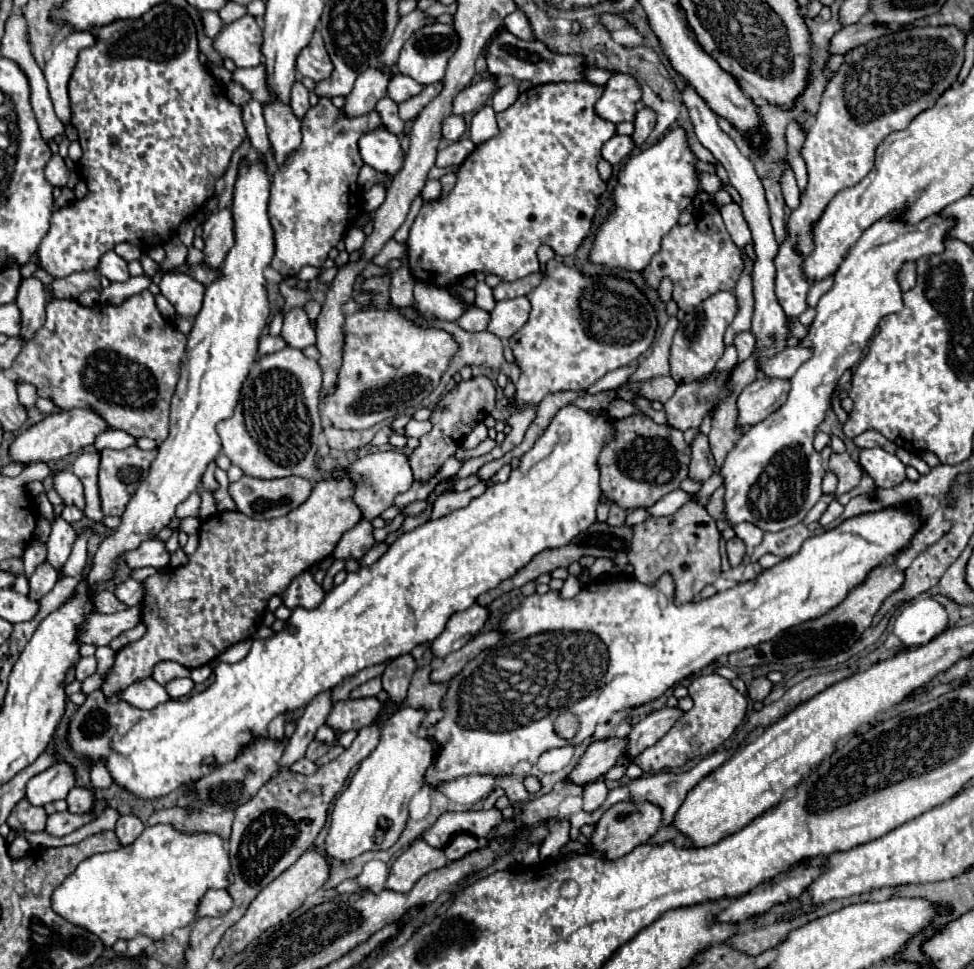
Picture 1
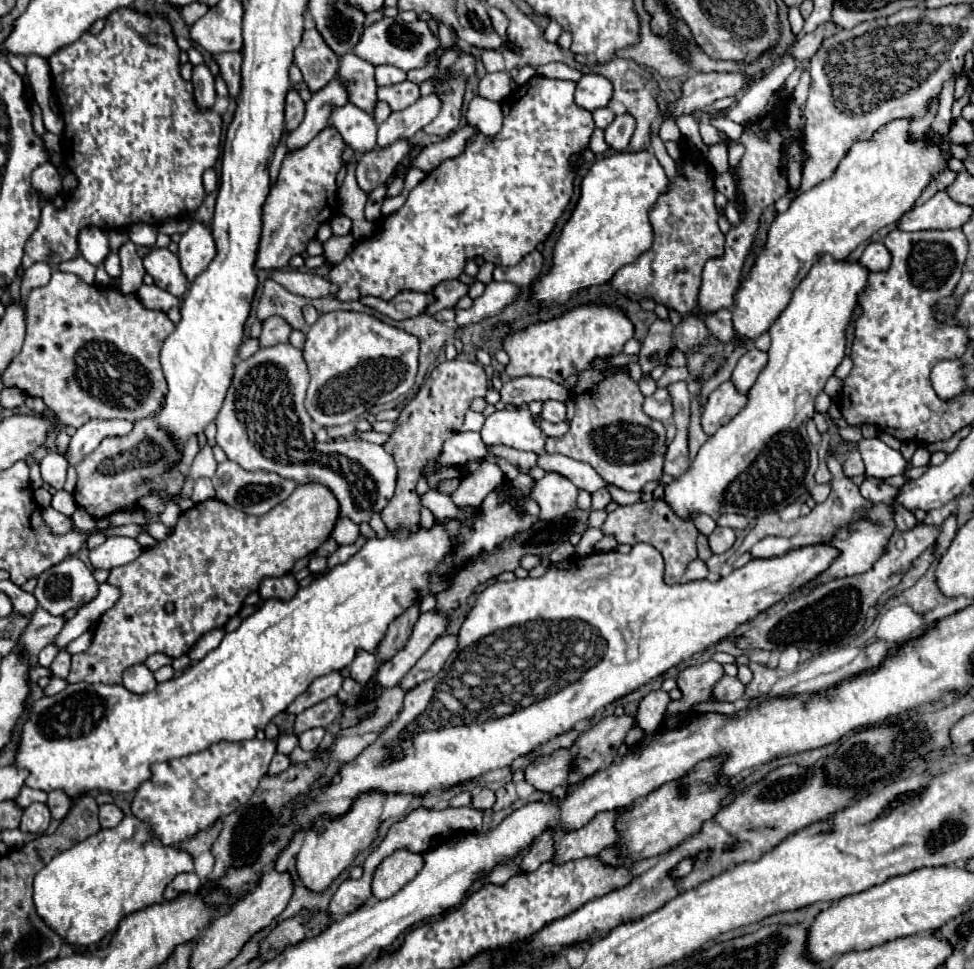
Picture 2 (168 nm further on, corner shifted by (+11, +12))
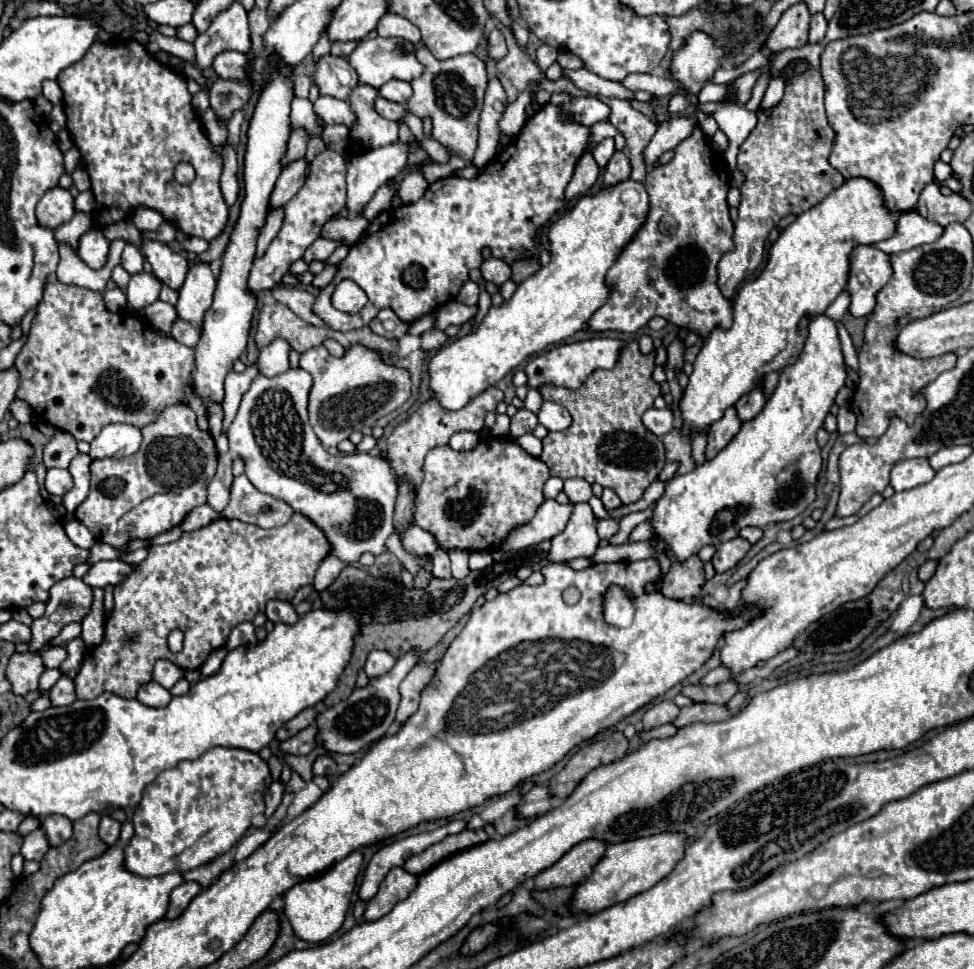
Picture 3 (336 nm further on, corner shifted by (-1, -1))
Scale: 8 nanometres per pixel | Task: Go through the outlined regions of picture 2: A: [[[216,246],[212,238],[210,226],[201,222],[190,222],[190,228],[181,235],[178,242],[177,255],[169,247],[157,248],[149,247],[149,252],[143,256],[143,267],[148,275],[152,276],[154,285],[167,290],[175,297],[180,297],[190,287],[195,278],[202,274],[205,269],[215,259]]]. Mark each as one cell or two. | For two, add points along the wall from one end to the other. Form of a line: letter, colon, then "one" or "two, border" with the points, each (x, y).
A: two, border (177, 255), (180, 270), (189, 284)

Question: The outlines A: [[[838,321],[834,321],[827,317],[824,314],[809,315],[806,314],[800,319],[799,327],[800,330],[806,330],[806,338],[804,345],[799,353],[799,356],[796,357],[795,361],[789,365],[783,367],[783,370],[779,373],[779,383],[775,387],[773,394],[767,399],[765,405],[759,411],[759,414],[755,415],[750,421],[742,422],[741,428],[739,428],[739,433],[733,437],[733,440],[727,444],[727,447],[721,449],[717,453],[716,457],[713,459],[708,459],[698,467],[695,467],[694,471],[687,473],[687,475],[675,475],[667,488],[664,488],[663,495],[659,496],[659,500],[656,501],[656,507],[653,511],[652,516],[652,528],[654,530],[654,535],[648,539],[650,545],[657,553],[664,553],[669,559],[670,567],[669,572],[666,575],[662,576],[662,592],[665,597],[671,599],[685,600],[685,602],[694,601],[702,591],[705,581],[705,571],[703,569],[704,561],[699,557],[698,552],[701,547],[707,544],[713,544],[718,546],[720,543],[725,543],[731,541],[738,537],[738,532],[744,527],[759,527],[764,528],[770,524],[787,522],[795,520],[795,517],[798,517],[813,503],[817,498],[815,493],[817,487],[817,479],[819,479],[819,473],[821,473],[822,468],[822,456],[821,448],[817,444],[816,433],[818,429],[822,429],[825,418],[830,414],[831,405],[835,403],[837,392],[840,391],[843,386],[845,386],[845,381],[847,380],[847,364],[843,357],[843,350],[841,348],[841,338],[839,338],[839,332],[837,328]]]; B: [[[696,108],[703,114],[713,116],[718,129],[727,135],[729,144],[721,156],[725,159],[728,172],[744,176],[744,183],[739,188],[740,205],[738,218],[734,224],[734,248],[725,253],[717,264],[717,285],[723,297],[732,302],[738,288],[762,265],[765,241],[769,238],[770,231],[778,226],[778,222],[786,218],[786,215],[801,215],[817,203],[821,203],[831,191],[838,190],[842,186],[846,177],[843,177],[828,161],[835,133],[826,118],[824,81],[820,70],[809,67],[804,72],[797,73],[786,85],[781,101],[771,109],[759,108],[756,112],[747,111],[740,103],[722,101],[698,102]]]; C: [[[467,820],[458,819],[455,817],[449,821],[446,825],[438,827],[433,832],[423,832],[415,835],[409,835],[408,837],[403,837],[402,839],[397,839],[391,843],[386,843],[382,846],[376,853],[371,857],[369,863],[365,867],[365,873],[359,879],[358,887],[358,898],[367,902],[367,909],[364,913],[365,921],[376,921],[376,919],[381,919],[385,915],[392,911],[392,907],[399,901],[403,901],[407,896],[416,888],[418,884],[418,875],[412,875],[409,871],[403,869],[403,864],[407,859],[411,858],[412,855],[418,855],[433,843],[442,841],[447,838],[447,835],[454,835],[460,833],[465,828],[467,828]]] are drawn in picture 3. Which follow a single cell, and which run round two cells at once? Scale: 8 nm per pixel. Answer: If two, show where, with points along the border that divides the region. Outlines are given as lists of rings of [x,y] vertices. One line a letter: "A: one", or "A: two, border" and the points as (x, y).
A: two, border (654, 535), (659, 536), (667, 544), (671, 553), (680, 561), (693, 553), (697, 554)
B: two, border (756, 111), (756, 124), (737, 149), (735, 160), (737, 172)
C: two, border (401, 866), (393, 866), (386, 873), (377, 891), (367, 902)

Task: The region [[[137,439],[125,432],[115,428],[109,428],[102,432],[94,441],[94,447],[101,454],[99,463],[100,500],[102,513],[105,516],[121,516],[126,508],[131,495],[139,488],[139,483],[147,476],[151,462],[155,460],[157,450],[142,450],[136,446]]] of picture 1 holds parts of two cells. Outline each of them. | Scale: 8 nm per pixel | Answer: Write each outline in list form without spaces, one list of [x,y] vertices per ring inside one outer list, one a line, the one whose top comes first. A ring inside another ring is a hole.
[[[109,428],[96,438],[93,446],[98,451],[105,449],[123,450],[123,448],[129,448],[129,446],[135,446],[136,444],[136,437],[128,434],[125,430]]]
[[[129,446],[123,450],[105,449],[99,451],[101,454],[99,463],[100,500],[102,513],[105,516],[121,516],[126,508],[131,495],[139,488],[139,483],[147,476],[151,462],[155,460],[157,450],[142,450],[138,446]]]

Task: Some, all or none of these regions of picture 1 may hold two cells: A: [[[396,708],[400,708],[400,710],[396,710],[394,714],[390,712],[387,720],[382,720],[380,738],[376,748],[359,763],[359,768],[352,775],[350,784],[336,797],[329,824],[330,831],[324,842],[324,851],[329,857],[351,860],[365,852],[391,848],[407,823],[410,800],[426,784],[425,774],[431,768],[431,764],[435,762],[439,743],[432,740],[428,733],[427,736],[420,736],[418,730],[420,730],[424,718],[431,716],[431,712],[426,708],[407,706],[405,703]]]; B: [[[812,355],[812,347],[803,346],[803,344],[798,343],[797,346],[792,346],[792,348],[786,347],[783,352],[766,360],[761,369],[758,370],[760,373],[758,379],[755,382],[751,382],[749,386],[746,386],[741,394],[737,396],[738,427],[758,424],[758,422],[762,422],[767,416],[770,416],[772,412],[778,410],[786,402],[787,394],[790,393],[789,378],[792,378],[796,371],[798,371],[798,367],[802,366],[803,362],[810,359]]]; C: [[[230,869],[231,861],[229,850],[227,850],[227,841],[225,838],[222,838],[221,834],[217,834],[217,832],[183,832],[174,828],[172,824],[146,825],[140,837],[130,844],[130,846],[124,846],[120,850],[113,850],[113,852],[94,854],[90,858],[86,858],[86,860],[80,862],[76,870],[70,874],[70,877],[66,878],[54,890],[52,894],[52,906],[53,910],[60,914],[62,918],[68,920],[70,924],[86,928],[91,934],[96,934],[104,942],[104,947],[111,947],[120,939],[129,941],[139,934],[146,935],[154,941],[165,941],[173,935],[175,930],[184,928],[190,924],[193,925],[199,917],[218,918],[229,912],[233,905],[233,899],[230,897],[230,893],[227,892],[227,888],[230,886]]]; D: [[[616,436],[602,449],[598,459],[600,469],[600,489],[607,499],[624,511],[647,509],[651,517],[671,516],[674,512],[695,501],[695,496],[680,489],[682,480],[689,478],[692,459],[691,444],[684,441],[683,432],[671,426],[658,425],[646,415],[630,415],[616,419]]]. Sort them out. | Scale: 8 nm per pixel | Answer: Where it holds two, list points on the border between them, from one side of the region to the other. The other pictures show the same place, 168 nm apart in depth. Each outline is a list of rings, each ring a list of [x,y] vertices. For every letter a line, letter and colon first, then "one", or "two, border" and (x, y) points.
A: one
B: two, border (760, 374), (774, 377), (788, 379)
C: two, border (226, 889), (210, 889), (201, 898), (197, 906), (196, 912), (198, 917)
D: two, border (679, 489), (670, 491), (647, 509)

